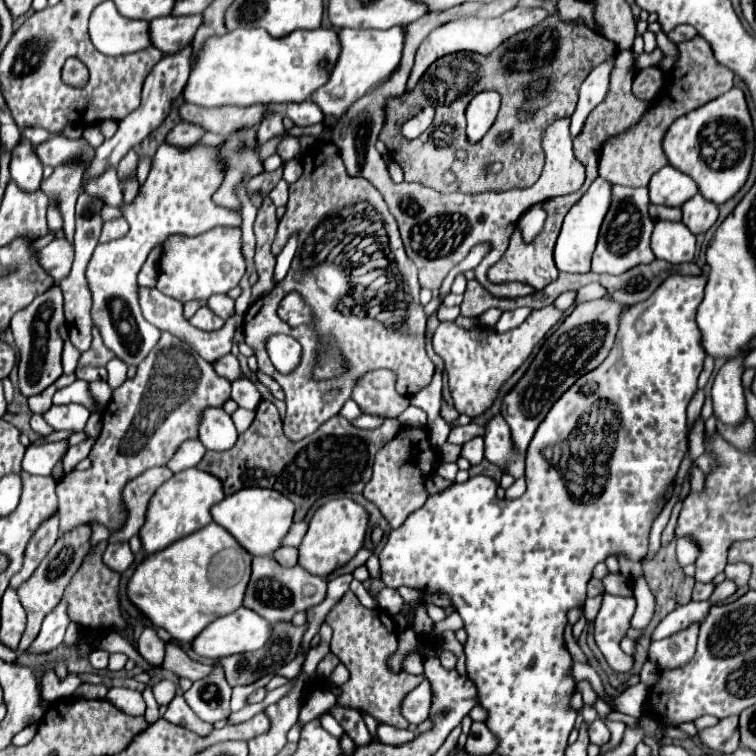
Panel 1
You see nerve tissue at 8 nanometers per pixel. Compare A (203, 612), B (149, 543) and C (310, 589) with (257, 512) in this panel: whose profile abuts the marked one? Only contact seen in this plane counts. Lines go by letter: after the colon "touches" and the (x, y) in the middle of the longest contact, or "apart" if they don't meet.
A: touches (233, 537)
B: touches (212, 506)
C: touches (261, 555)

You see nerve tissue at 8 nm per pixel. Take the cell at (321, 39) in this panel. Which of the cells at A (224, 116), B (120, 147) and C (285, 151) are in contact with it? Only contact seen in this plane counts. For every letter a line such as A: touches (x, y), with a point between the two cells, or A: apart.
A: touches (224, 105)
B: touches (188, 74)
C: apart

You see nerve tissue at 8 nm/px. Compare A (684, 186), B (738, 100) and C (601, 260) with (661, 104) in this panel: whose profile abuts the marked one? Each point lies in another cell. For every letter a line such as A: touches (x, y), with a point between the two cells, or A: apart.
A: touches (656, 172)
B: touches (683, 115)
C: touches (625, 185)

